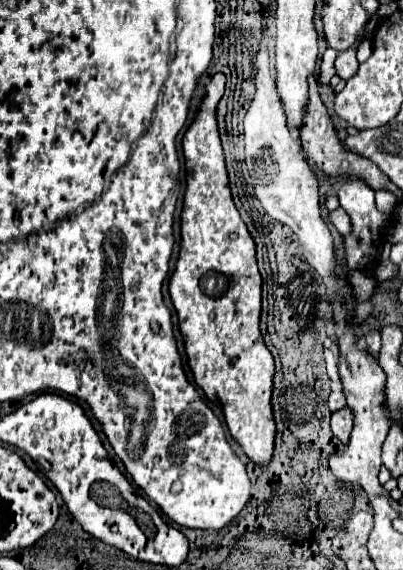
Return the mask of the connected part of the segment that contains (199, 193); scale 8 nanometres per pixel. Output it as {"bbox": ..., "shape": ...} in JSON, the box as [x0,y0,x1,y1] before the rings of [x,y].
{"bbox":[169,76,275,464],"shape":[[[211,76],[205,84],[199,112],[181,142],[187,190],[181,210],[179,258],[169,278],[169,294],[179,318],[179,330],[195,384],[213,402],[217,398],[229,432],[245,454],[255,464],[267,464],[273,456],[275,438],[271,414],[275,364],[259,334],[261,276],[255,260],[255,242],[233,204],[215,122],[223,88],[225,76]]]}

